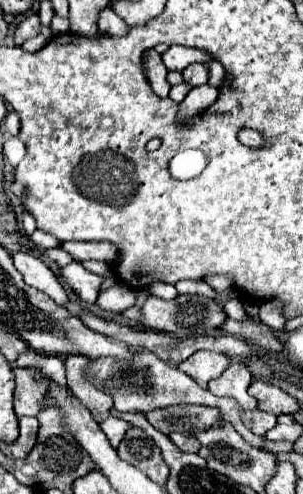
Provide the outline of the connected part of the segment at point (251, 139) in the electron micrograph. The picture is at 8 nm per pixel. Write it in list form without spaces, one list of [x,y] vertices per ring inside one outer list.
[[[242,128],[242,130],[238,132],[238,140],[240,140],[244,146],[252,146],[252,148],[256,148],[258,144],[264,144],[262,136],[260,136],[256,130],[248,130],[248,128]]]

